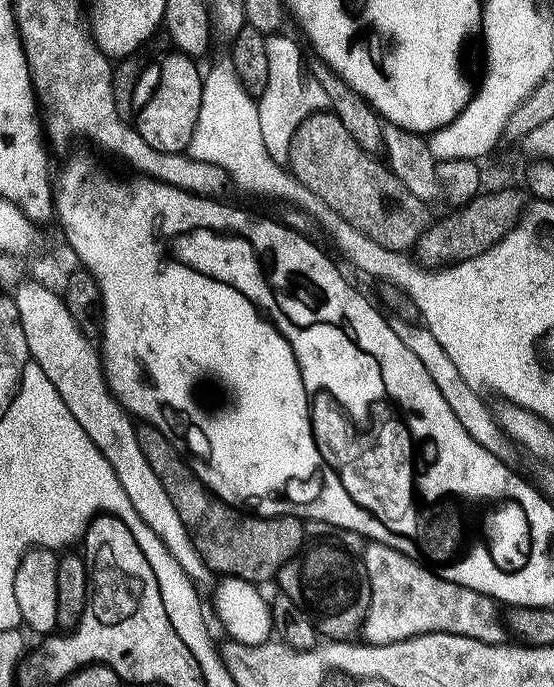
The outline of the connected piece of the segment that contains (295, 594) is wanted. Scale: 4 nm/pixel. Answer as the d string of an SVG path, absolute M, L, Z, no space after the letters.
M312 544L300 549L300 552L290 562L282 566L278 577L279 591L283 595L289 596L298 607L304 609L309 616L316 622L316 631L321 637L327 638L332 642L348 642L353 639L352 636L361 631L364 626L364 619L370 610L370 582L368 581L368 572L364 569L363 563L356 560L344 548L335 548L332 544Z

